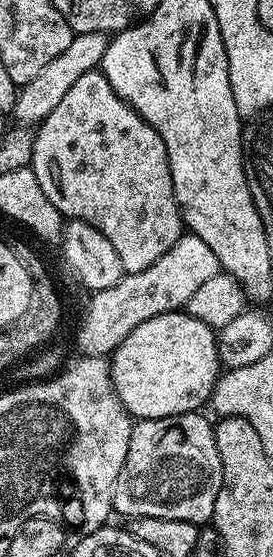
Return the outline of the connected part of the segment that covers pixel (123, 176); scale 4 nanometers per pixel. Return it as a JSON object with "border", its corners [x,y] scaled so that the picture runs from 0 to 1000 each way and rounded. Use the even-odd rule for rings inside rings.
{"border":[[[355,124],[330,131],[300,131],[300,138],[286,138],[286,145],[271,145],[271,154],[242,165],[242,174],[227,174],[227,181],[212,181],[209,192],[183,196],[168,212],[150,215],[128,230],[128,241],[110,302],[125,318],[139,321],[158,346],[168,346],[168,354],[183,357],[183,366],[198,368],[198,373],[212,375],[234,390],[297,393],[370,415],[388,425],[388,433],[403,433],[403,440],[418,440],[458,488],[516,487],[564,476],[564,469],[579,469],[579,461],[593,461],[593,454],[608,454],[608,447],[623,447],[623,440],[637,440],[637,433],[652,433],[659,424],[678,420],[681,409],[674,395],[659,391],[659,370],[637,354],[637,332],[623,318],[623,289],[608,282],[608,260],[593,253],[593,246],[487,192],[462,181],[447,181],[447,174],[432,174],[432,167],[418,167],[418,160],[403,153],[403,145],[388,145],[377,127]]]}

